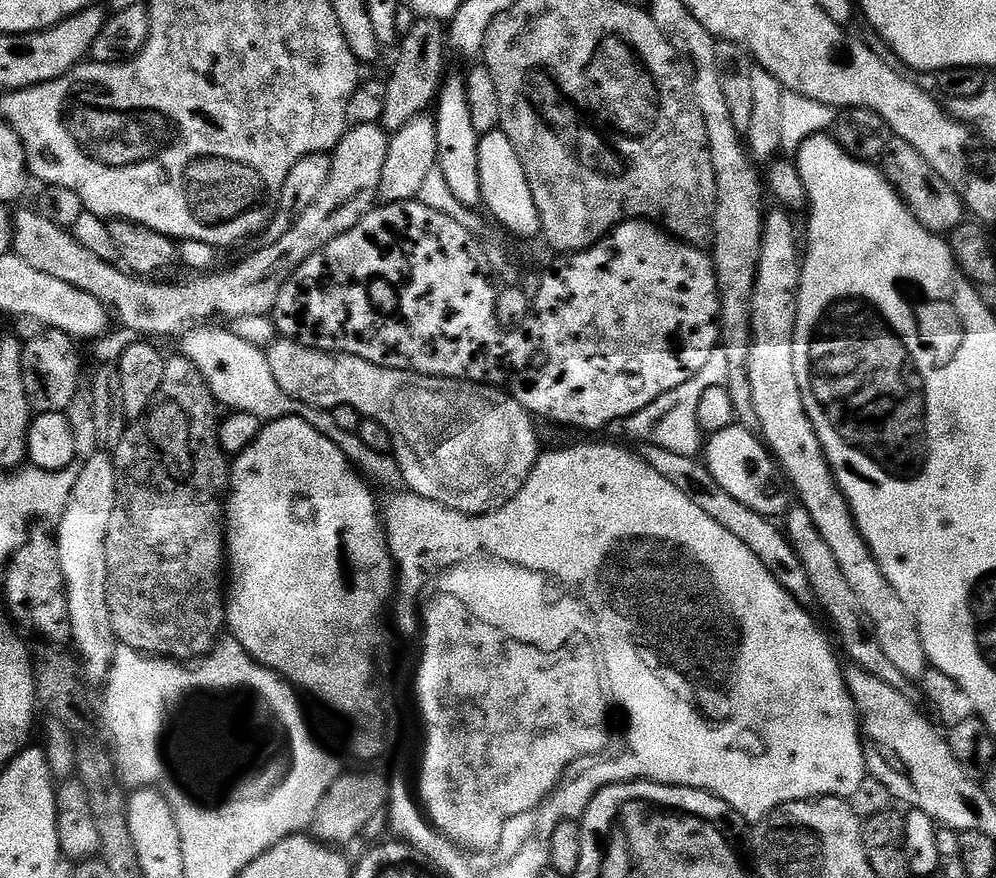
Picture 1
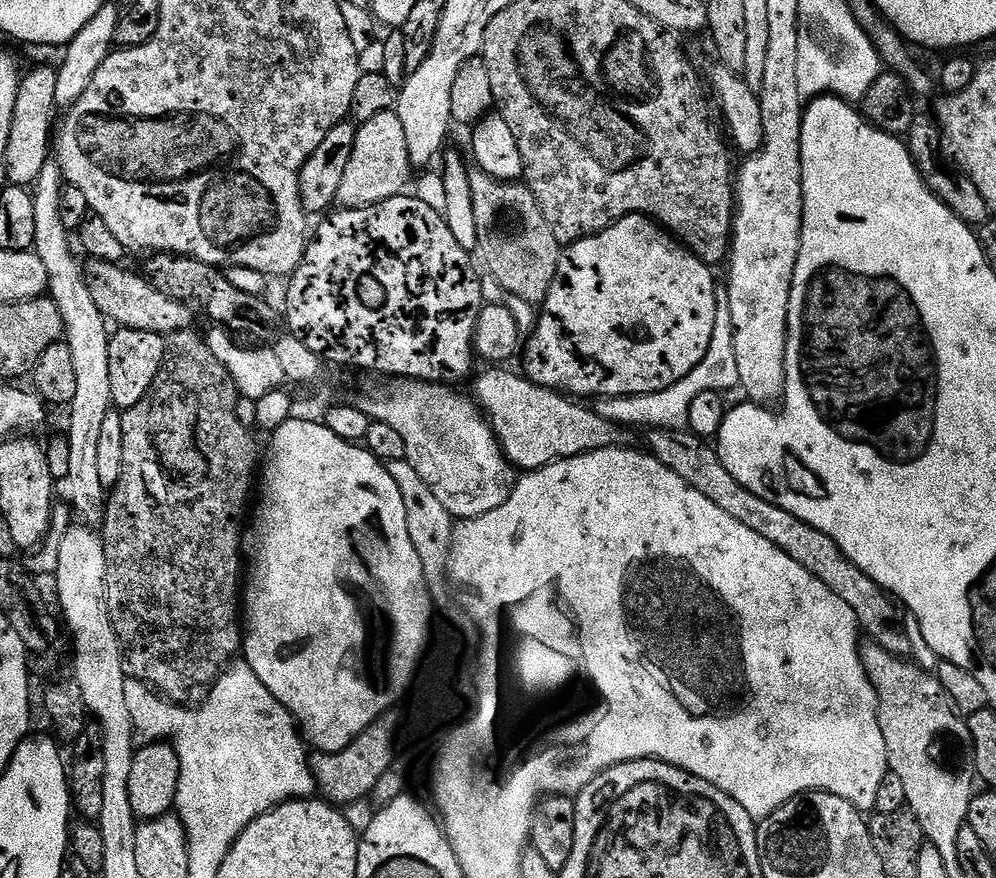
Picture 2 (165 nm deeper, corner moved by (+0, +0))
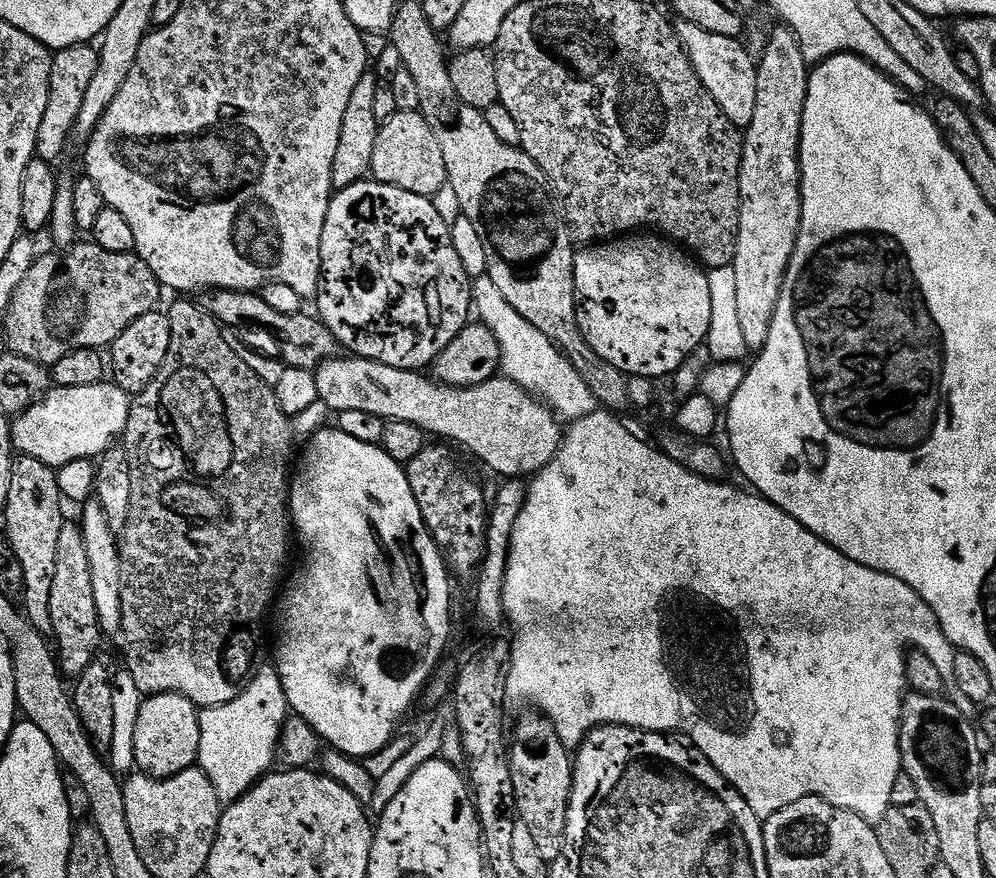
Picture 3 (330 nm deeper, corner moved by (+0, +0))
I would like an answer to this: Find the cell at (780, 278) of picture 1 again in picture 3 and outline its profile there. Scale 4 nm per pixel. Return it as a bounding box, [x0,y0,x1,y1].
[732,26,810,353]

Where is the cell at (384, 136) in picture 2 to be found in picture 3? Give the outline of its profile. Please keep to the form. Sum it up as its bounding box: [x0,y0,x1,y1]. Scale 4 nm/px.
[370,111,448,198]

